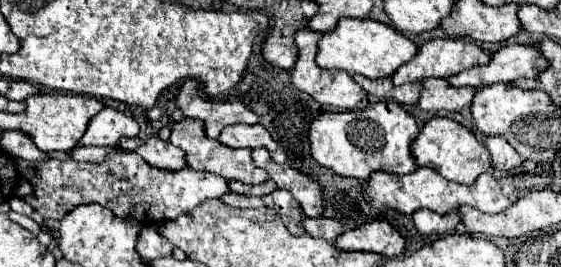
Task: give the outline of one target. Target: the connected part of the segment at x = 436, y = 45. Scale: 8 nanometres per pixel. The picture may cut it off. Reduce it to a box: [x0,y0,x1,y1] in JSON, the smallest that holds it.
[391,38,489,84]

